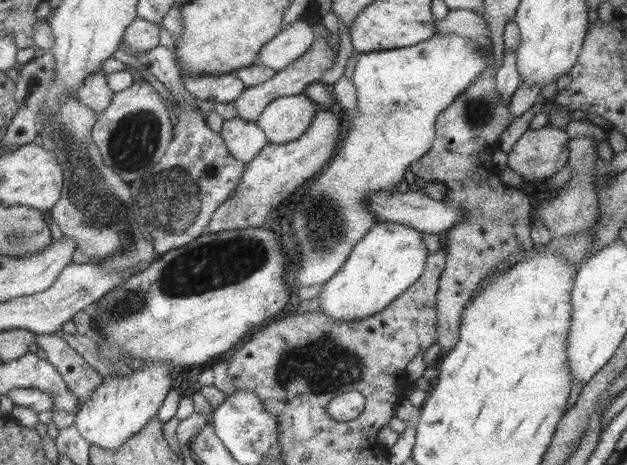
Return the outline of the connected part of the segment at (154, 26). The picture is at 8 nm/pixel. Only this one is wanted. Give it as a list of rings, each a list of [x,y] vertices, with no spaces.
[[[136,16],[124,30],[121,47],[126,54],[137,57],[158,46],[160,23],[150,23]]]

